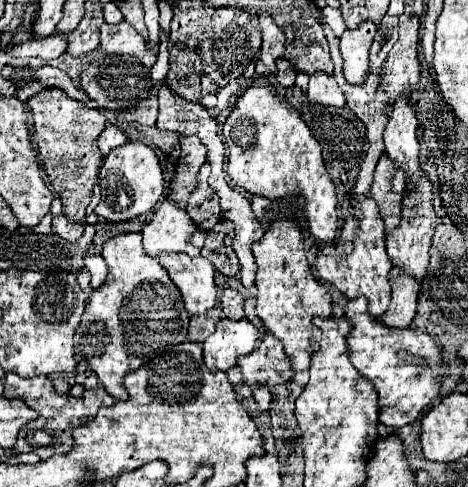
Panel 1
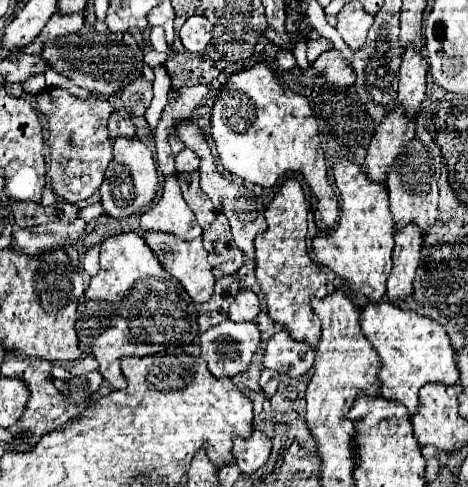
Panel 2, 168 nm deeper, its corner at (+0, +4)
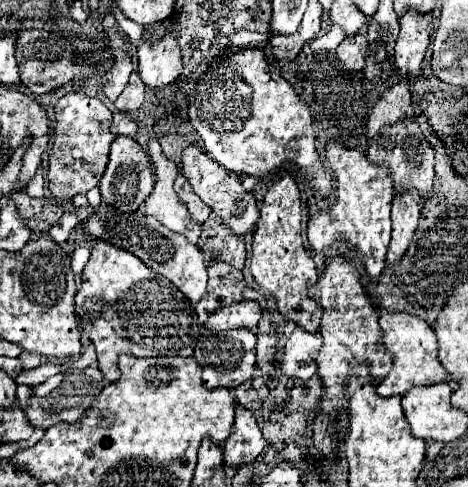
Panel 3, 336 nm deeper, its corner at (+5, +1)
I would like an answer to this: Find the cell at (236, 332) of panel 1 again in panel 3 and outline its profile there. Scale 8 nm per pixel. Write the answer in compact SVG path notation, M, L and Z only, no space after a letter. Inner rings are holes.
M228 329L228 331L208 331L208 335L198 337L194 359L202 367L202 379L206 387L238 387L254 375L256 363L256 335L248 329Z

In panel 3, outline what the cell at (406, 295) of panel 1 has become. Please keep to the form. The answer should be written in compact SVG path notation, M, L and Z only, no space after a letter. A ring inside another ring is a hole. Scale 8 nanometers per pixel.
M414 191L394 197L392 201L392 239L386 255L388 265L400 263L412 243L420 219L420 197Z

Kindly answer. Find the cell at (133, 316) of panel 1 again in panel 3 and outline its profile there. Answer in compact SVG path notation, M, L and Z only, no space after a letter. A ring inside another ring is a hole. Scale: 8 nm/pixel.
M102 239L94 245L88 265L82 271L82 287L76 293L76 317L80 321L80 331L86 335L98 355L98 365L102 375L108 381L116 381L120 377L118 371L118 355L128 353L134 357L158 357L158 355L194 355L194 345L198 341L198 317L192 303L168 281L158 277L150 267L146 267L136 255L116 247L112 243L104 243Z

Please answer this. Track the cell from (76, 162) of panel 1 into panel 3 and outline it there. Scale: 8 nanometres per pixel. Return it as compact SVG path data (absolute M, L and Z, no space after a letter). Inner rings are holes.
M68 93L58 99L54 107L54 143L48 157L48 189L56 199L72 199L78 193L88 193L90 189L98 187L104 167L108 163L108 149L116 135L108 131L108 125L112 123L110 109L96 97L88 97L84 93Z

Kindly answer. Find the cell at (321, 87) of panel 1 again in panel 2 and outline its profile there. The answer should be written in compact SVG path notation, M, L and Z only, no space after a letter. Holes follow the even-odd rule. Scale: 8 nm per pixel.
M327 50L323 52L315 62L313 70L321 76L325 76L335 86L351 86L355 82L355 72L351 64L341 56L339 50Z

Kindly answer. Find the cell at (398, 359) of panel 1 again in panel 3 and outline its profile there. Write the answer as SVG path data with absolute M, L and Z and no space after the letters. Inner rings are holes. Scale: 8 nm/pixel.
M384 309L380 311L380 327L382 327L380 343L392 355L392 371L378 385L380 397L406 395L416 385L436 385L436 383L450 381L448 373L438 361L438 343L436 343L434 329L424 319L408 313L392 313Z

